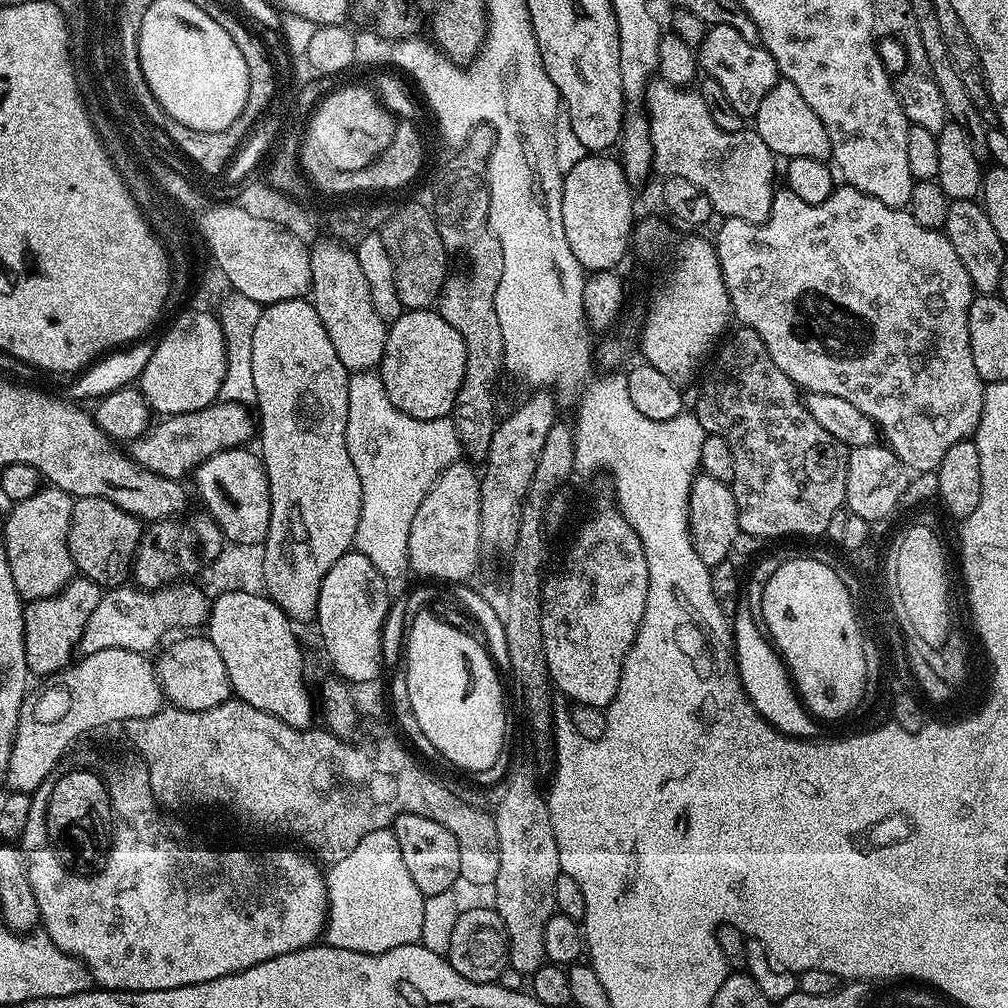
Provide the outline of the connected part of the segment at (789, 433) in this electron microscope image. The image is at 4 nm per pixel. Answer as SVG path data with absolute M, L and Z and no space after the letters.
M743 326L737 329L715 349L714 356L719 358L720 364L711 361L711 373L700 388L694 415L705 433L730 442L730 451L734 454L734 478L730 487L738 506L741 533L745 537L823 537L834 512L845 507L849 449L838 442L834 434L826 434L826 430L814 422L804 405L801 389L789 376L782 374L778 366L774 366L774 358L770 358L756 331Z

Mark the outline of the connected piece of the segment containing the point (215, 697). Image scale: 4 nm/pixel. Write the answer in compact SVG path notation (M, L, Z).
M188 634L185 640L176 640L160 657L155 657L154 667L156 677L160 683L160 688L164 691L167 703L173 708L190 710L210 710L222 702L226 702L233 695L232 683L228 681L226 674L226 662L222 662L222 657L218 655L218 649L214 647L214 642L208 640L204 634Z

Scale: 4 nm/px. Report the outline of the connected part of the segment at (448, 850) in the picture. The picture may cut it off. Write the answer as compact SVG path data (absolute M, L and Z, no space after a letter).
M401 814L390 825L394 838L398 838L398 850L402 850L402 862L406 862L406 871L414 886L425 896L450 892L454 880L460 876L462 854L458 850L458 838L446 830L434 818L426 818L422 814Z

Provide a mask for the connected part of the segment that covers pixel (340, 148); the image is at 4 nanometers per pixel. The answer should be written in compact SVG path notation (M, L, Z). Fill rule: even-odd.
M348 84L328 93L312 112L306 132L319 155L342 171L362 170L390 146L398 120L387 109L371 87Z

